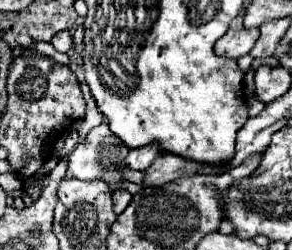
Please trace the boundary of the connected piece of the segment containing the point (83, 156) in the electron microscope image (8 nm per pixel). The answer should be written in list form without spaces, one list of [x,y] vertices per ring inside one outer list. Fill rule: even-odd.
[[[101,124],[93,128],[83,142],[77,144],[77,148],[71,152],[67,162],[67,174],[79,180],[103,180],[113,190],[123,190],[123,184],[127,182],[123,174],[119,174],[119,168],[113,168],[125,160],[129,154],[129,148],[111,134],[107,124]]]

